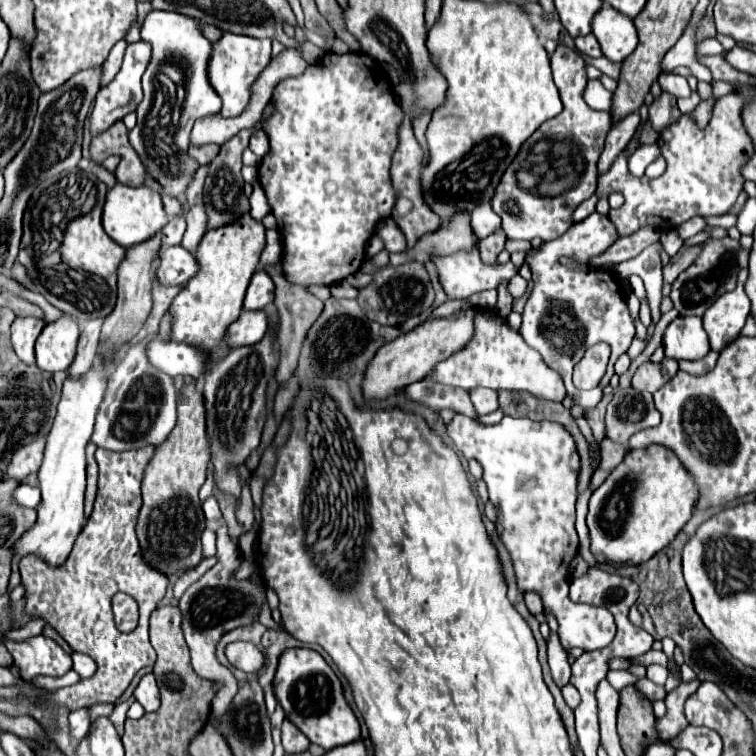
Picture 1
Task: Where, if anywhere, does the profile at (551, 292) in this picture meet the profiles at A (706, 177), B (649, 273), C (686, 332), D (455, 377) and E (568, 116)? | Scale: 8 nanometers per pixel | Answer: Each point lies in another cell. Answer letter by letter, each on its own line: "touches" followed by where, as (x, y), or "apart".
A: touches (614, 225)
B: touches (618, 276)
C: apart
D: touches (543, 361)
E: touches (559, 236)

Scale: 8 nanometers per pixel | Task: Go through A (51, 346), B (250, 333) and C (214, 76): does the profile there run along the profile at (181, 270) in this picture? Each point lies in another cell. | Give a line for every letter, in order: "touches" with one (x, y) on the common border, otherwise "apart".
A: apart
B: apart
C: apart

